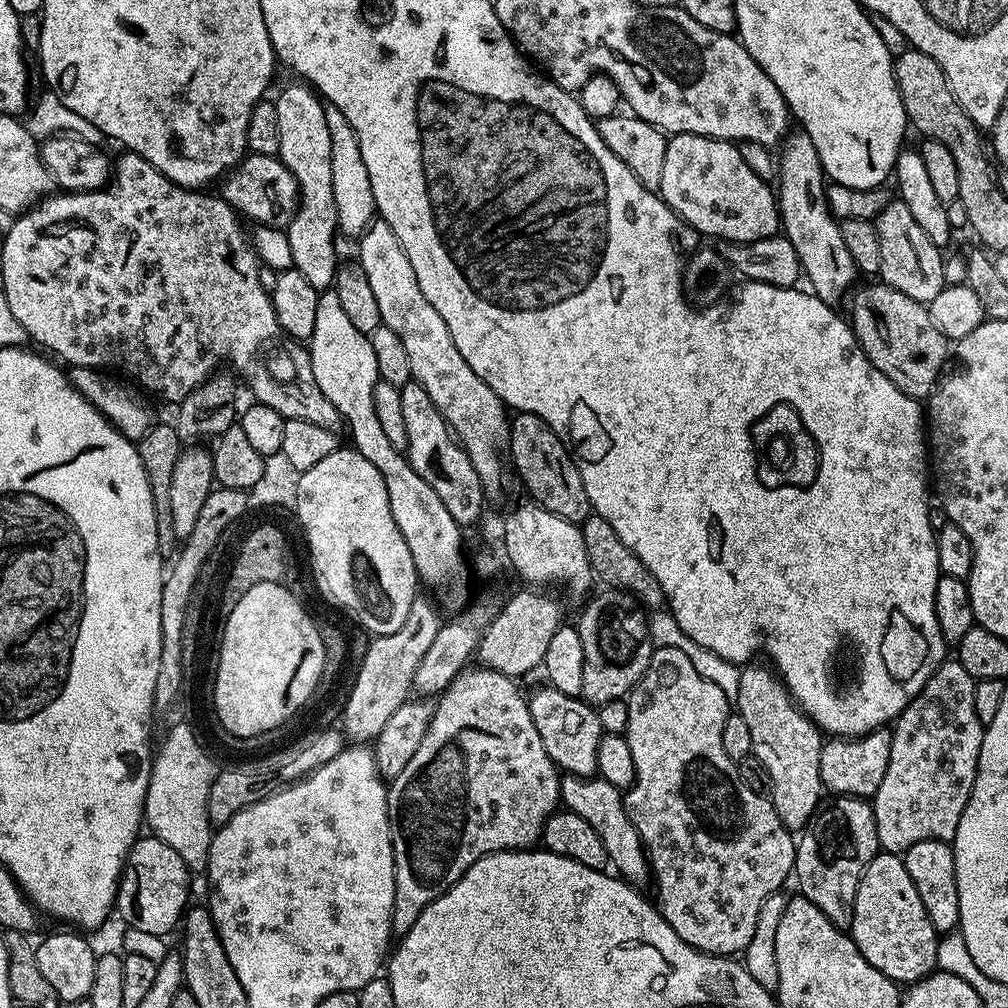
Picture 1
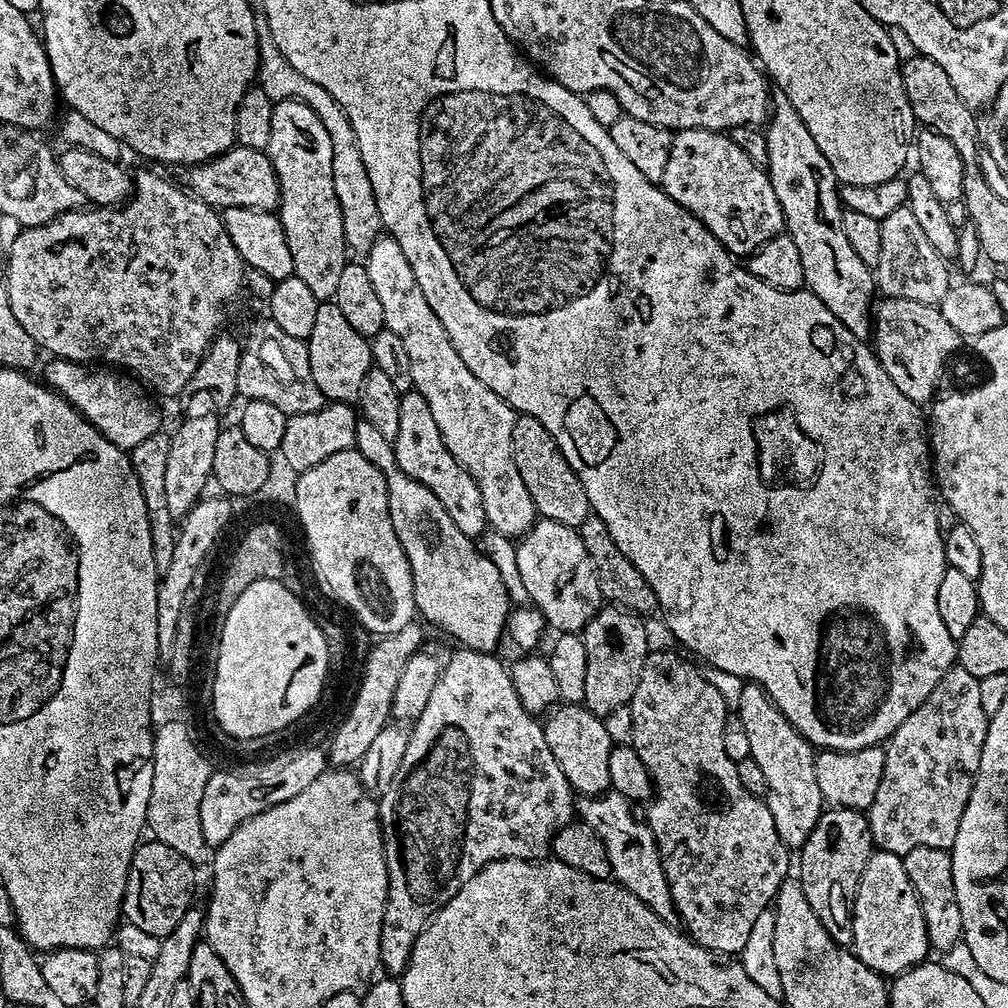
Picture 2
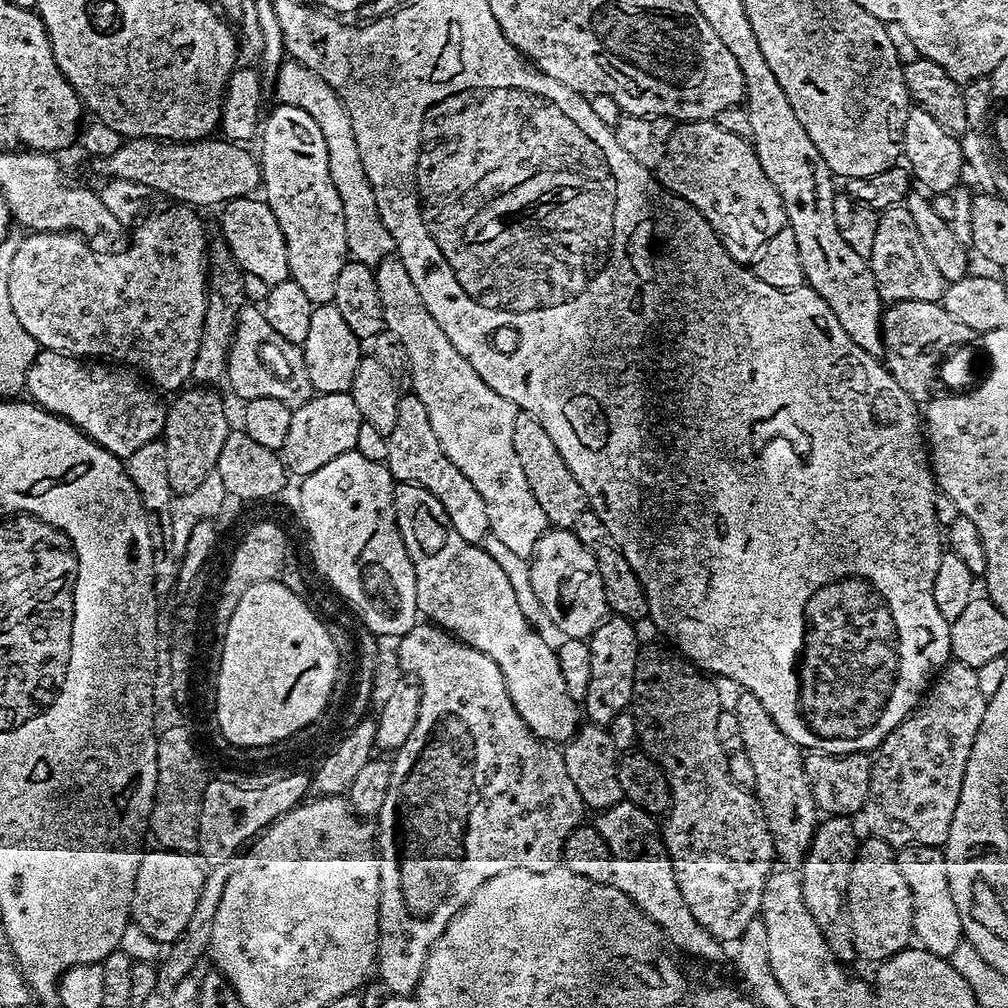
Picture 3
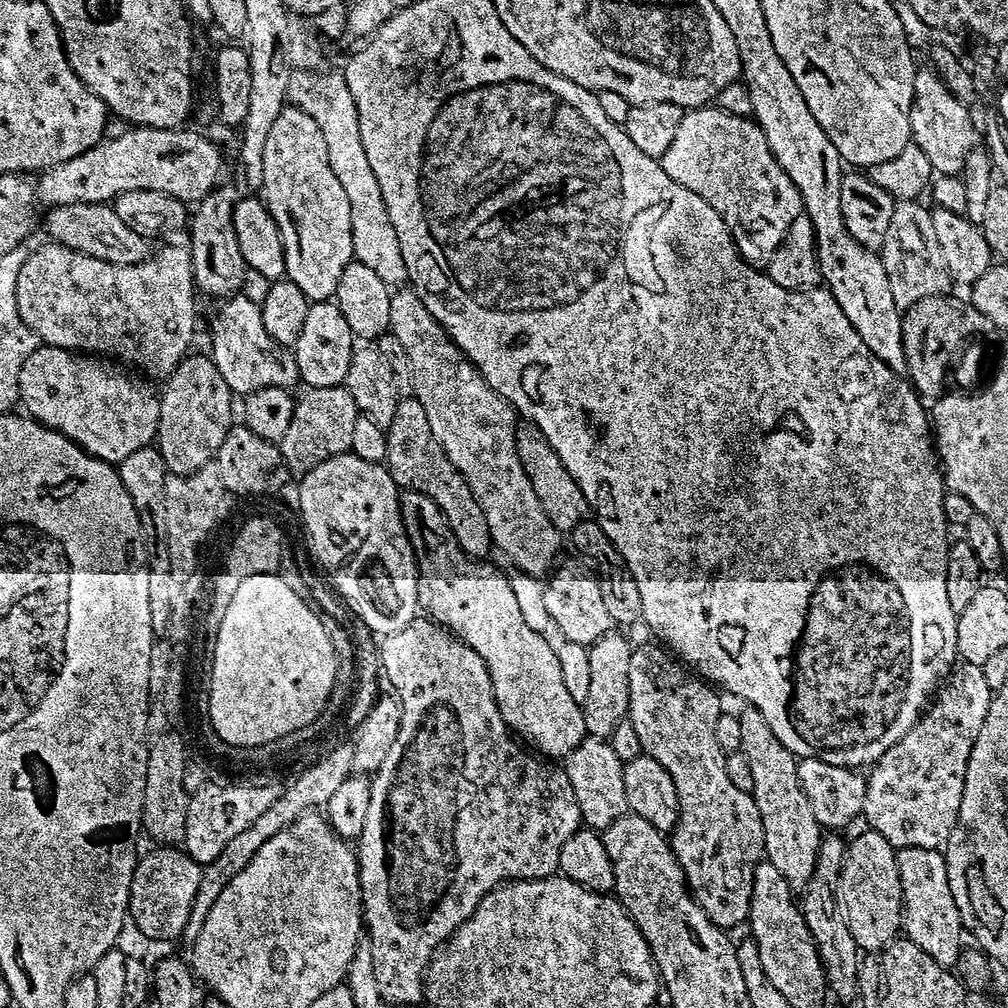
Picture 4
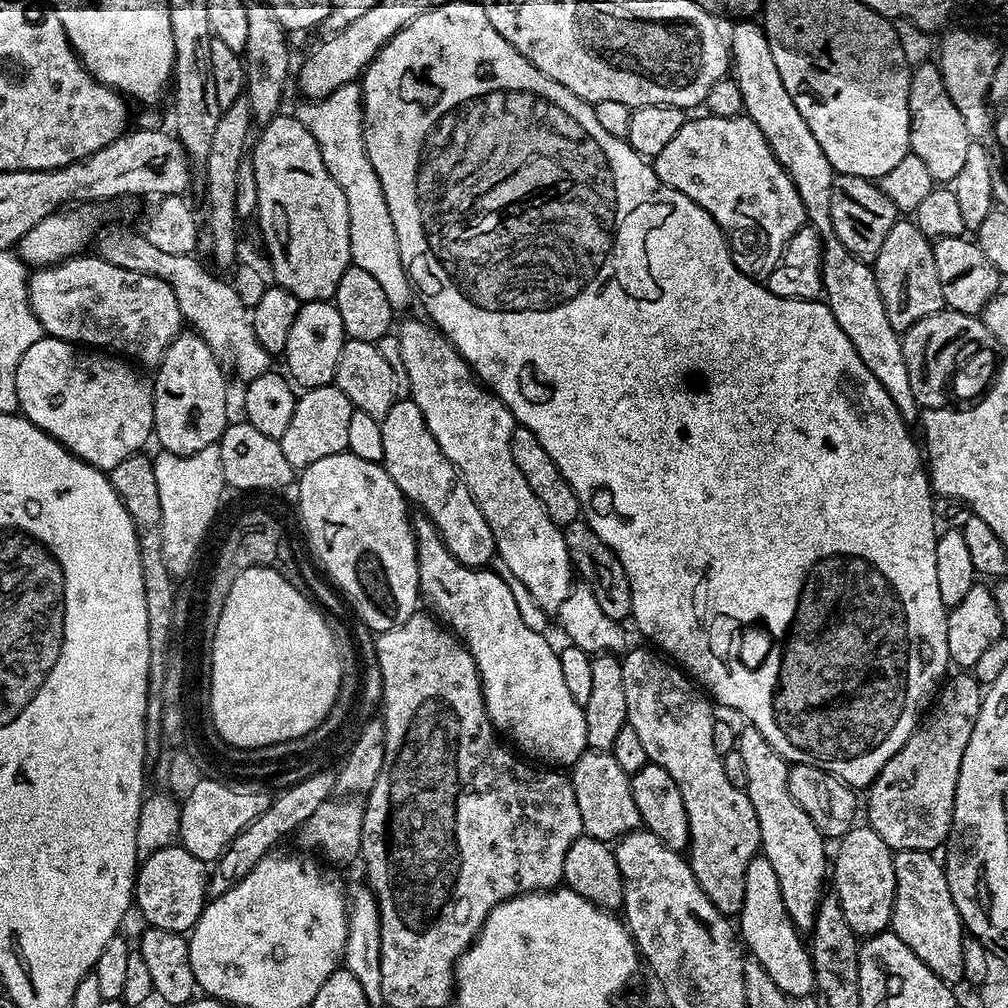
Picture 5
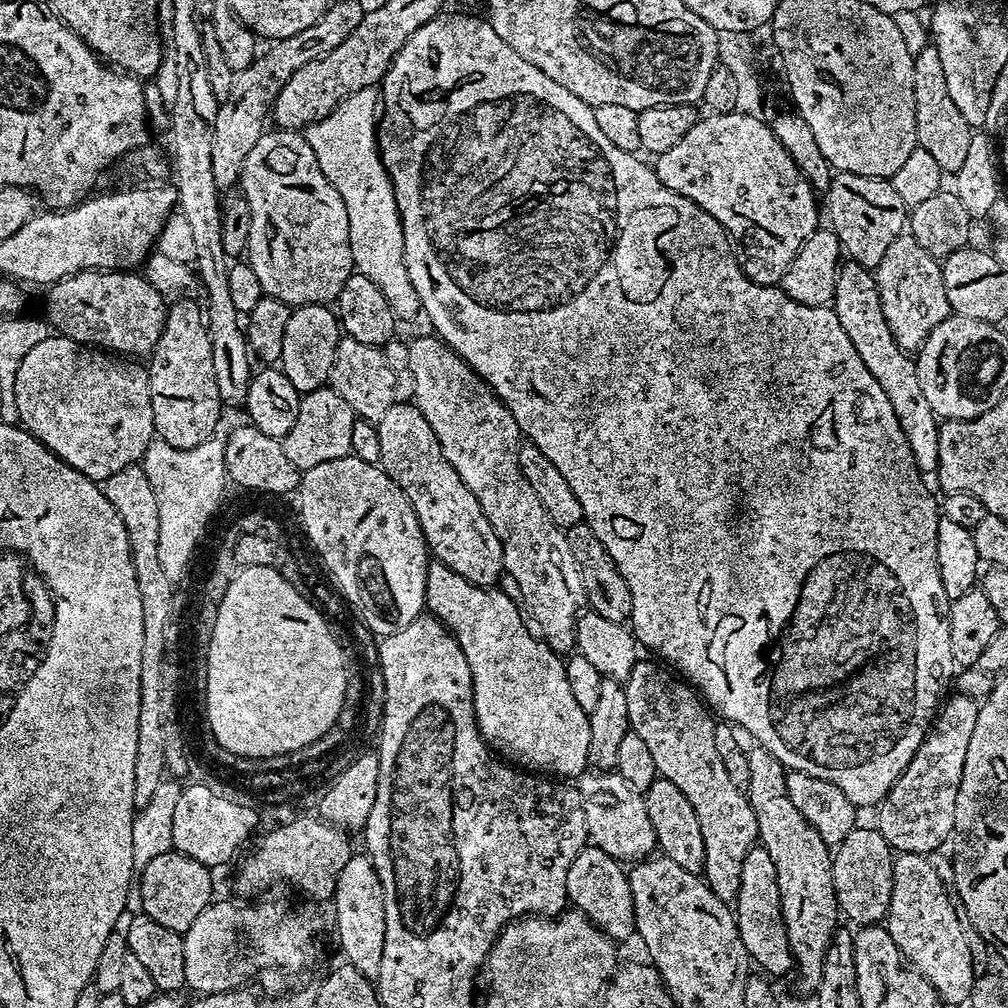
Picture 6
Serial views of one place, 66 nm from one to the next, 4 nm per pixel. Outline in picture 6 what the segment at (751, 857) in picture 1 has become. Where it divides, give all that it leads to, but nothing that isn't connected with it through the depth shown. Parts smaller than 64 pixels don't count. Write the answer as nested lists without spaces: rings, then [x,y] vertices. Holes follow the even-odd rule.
[[[637,659],[634,670],[630,670],[628,679],[623,681],[629,729],[646,742],[657,773],[674,782],[674,786],[686,794],[686,802],[694,806],[698,826],[702,828],[704,883],[720,900],[735,901],[742,862],[758,840],[754,810],[747,795],[734,790],[733,784],[729,783],[724,757],[714,747],[717,721],[713,713],[691,684],[673,674],[663,663],[652,660]]]

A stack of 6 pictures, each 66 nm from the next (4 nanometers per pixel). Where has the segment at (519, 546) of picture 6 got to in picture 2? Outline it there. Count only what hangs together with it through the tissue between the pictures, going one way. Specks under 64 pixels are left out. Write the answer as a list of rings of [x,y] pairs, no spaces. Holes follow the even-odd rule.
[[[384,234],[375,240],[366,254],[366,267],[382,301],[384,326],[394,330],[406,346],[413,389],[426,398],[446,450],[458,458],[470,478],[478,482],[478,490],[482,490],[488,528],[504,536],[523,536],[536,523],[538,513],[530,490],[522,483],[522,474],[518,474],[518,466],[514,466],[512,435],[516,409],[498,398],[486,382],[474,378],[470,366],[462,362],[462,354],[454,350],[450,334],[438,322],[438,314],[430,310],[430,302],[426,302],[426,294],[422,294],[422,286],[418,286],[418,278],[414,278],[414,270],[410,270],[410,262],[406,262],[406,254],[402,254],[402,246],[395,238]]]

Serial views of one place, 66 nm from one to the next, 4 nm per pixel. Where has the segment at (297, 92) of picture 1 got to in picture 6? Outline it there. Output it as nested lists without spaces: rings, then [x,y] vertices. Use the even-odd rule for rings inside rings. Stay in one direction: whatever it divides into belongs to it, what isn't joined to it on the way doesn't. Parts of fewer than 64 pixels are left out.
[[[265,131],[264,135],[258,138],[258,142],[254,142],[254,150],[250,150],[250,154],[246,154],[246,162],[240,171],[238,188],[250,210],[246,262],[254,270],[254,274],[258,274],[258,282],[262,282],[265,296],[272,296],[275,300],[280,300],[289,306],[297,306],[296,304],[304,304],[300,306],[324,306],[320,304],[328,304],[331,300],[333,303],[339,297],[342,286],[346,286],[346,282],[354,274],[352,251],[350,250],[350,222],[346,218],[346,206],[342,202],[338,190],[334,190],[334,186],[326,178],[326,174],[322,174],[322,166],[318,166],[318,158],[314,158],[314,150],[310,150],[307,135],[301,134],[299,131],[273,131]]]

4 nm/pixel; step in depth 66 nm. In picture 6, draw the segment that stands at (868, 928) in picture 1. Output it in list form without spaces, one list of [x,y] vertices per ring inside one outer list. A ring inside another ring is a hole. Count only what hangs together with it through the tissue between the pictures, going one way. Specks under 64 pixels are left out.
[[[857,826],[841,844],[835,845],[832,857],[832,881],[836,906],[853,920],[853,925],[878,924],[887,917],[892,893],[894,850],[875,826]]]

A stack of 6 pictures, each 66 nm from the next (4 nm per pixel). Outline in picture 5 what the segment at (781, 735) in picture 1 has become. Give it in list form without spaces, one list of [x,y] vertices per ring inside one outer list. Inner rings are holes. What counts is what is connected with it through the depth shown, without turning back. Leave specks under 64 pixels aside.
[[[751,726],[741,727],[738,732],[738,749],[742,754],[742,761],[745,763],[746,770],[746,791],[750,802],[754,806],[754,814],[758,818],[758,830],[760,831],[760,846],[762,855],[770,862],[770,866],[774,866],[774,874],[778,874],[778,886],[782,890],[782,902],[786,906],[786,910],[790,914],[790,918],[796,923],[796,927],[801,930],[811,930],[816,921],[816,911],[820,905],[822,897],[825,895],[824,880],[826,884],[826,877],[830,872],[829,857],[824,857],[824,844],[826,844],[825,837],[820,835],[820,831],[814,826],[814,822],[810,822],[810,814],[806,814],[806,810],[802,810],[802,806],[798,806],[798,802],[794,802],[794,798],[788,789],[788,769],[790,767],[788,761],[782,759],[774,750],[774,746],[770,746],[770,742],[766,742],[766,738],[762,738],[762,734],[758,734],[758,730]]]

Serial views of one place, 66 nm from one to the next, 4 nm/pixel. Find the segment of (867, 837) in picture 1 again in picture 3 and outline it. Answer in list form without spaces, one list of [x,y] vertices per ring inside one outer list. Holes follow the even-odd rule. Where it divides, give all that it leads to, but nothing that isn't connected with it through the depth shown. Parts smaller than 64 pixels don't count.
[[[829,816],[819,821],[816,835],[812,837],[812,846],[802,862],[804,872],[800,876],[806,910],[810,910],[814,922],[818,922],[818,930],[822,930],[826,946],[830,946],[833,955],[845,966],[851,965],[851,960],[857,959],[848,917],[848,883],[858,851],[858,839],[856,840],[852,823],[851,819],[841,816]]]

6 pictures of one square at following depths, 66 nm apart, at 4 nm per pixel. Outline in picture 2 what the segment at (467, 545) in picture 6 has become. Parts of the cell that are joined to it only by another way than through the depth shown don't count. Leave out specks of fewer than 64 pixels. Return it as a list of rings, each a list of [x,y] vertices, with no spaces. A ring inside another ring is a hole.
[[[415,390],[411,392],[401,392],[398,402],[398,434],[392,445],[394,454],[398,458],[398,466],[402,466],[404,474],[410,474],[414,482],[422,482],[438,502],[454,518],[454,526],[462,530],[462,534],[473,538],[480,538],[488,528],[486,509],[482,506],[482,490],[478,490],[478,482],[470,478],[470,474],[446,450],[446,442],[442,442],[442,434],[438,434],[438,426],[434,422],[434,413]]]

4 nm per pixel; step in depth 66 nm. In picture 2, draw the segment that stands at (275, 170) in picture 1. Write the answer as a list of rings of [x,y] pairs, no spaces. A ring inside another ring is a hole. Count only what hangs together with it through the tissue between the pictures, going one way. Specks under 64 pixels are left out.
[[[233,146],[205,164],[191,165],[185,172],[188,173],[185,174],[183,183],[187,191],[217,210],[252,207],[258,211],[275,213],[280,207],[280,183],[267,151]]]

